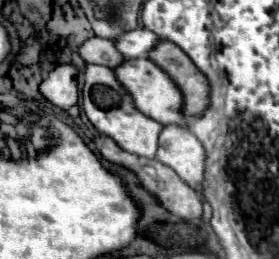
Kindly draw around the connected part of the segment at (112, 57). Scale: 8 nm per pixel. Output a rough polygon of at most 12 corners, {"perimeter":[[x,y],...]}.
{"perimeter":[[88,39],[82,57],[88,63],[120,67],[120,55],[112,39]]}

